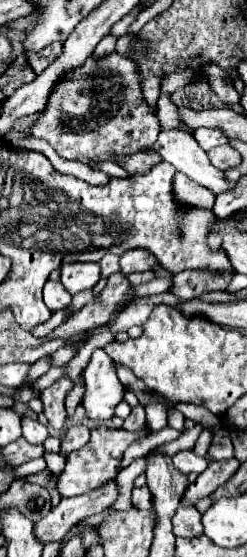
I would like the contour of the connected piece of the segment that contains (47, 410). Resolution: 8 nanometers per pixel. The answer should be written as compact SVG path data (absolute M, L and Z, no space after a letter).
M62 378L54 386L40 392L40 400L44 404L44 414L56 430L60 430L64 426L64 420L66 420L64 400L66 400L66 396L68 396L68 392L72 390L73 386L74 384L68 378Z

